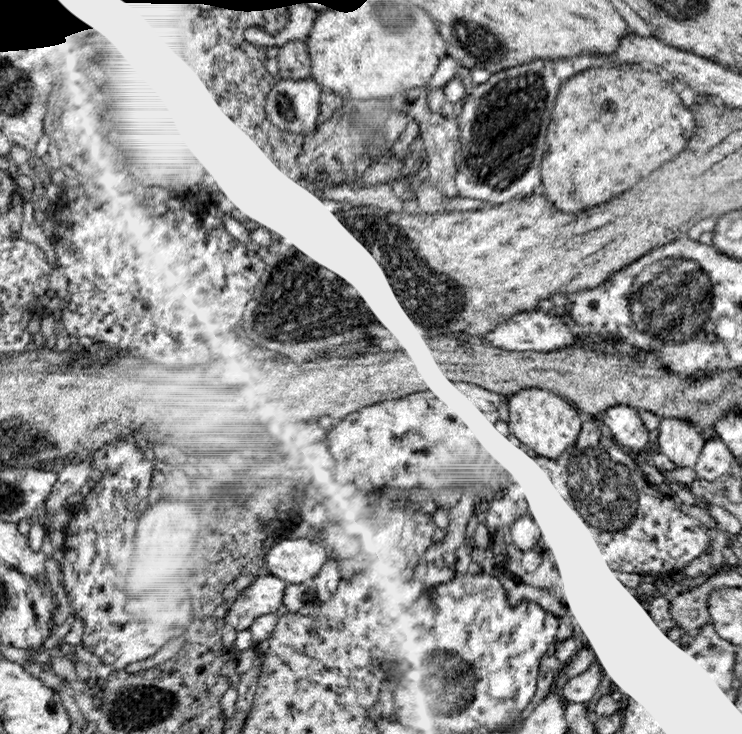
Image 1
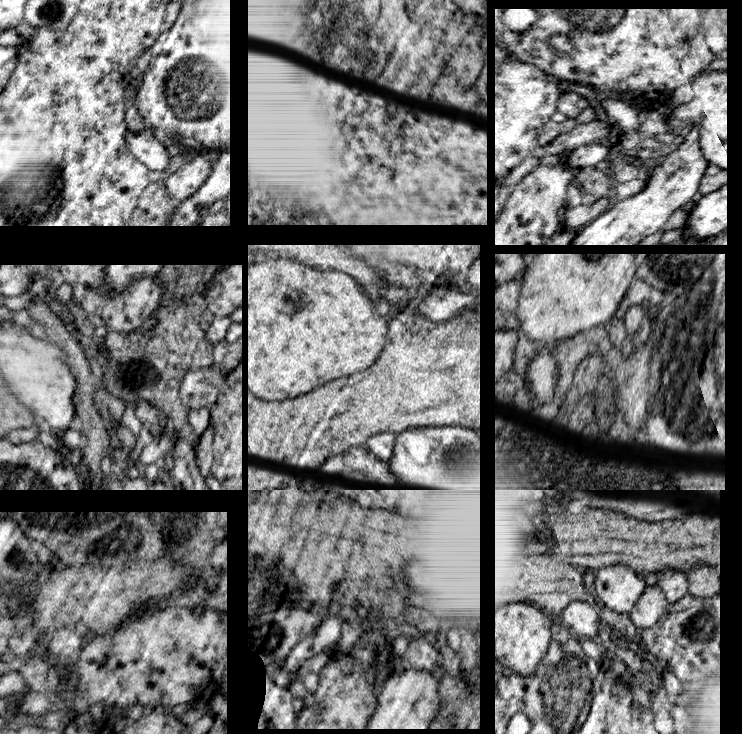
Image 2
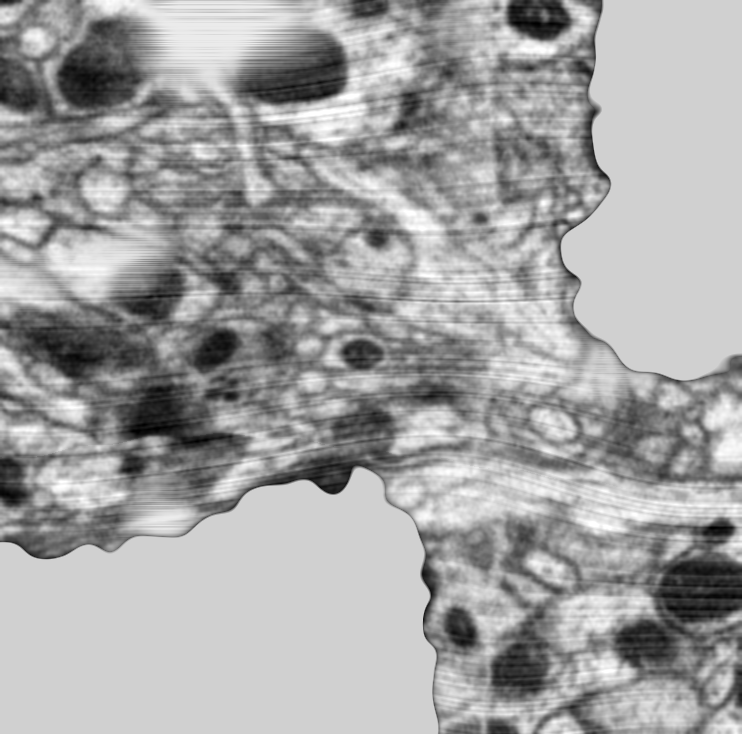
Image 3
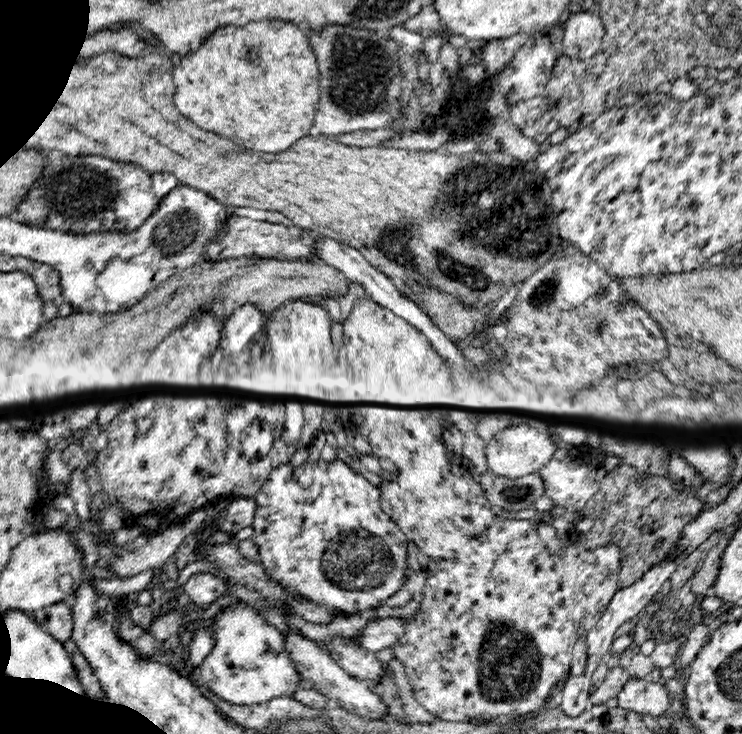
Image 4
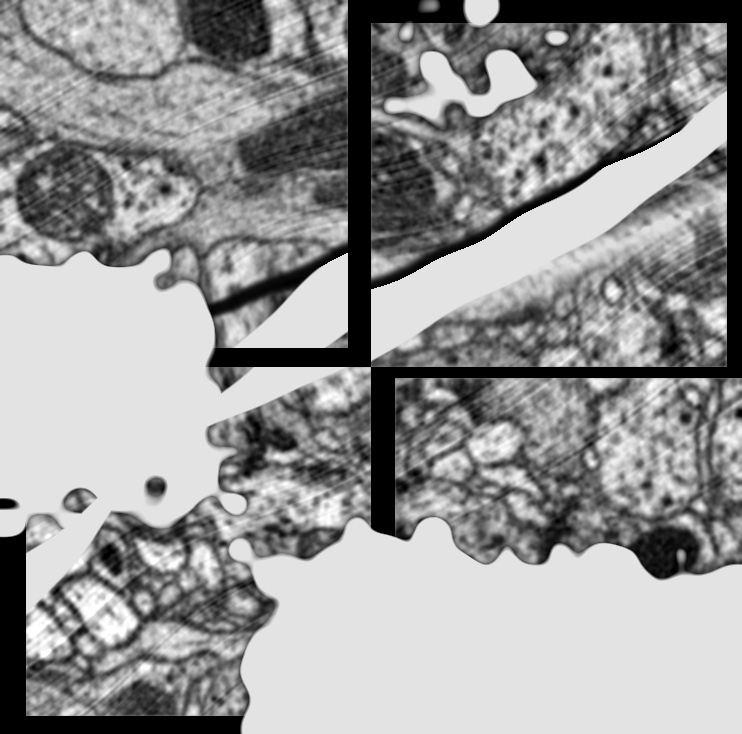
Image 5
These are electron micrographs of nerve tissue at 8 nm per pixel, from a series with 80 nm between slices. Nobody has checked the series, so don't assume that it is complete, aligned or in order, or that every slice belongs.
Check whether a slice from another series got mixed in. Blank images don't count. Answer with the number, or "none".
3

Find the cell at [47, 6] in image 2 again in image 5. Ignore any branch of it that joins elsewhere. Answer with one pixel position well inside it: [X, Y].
[454, 466]

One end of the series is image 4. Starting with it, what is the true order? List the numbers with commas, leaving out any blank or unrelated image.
4, 2, 1, 5

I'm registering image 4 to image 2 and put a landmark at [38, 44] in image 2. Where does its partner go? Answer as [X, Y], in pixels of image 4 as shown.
[524, 520]

